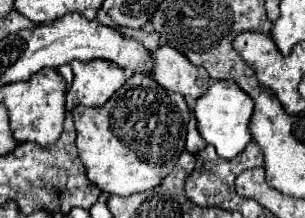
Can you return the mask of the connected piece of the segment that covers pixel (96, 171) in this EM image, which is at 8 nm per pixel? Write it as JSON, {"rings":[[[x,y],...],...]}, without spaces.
{"rings":[[[150,72],[132,74],[128,82],[104,104],[96,108],[76,106],[72,110],[76,124],[76,148],[78,156],[86,168],[86,178],[106,194],[128,196],[134,192],[144,192],[156,188],[164,176],[176,166],[178,156],[184,152],[186,126],[190,120],[190,108],[178,92],[162,88]]]}

